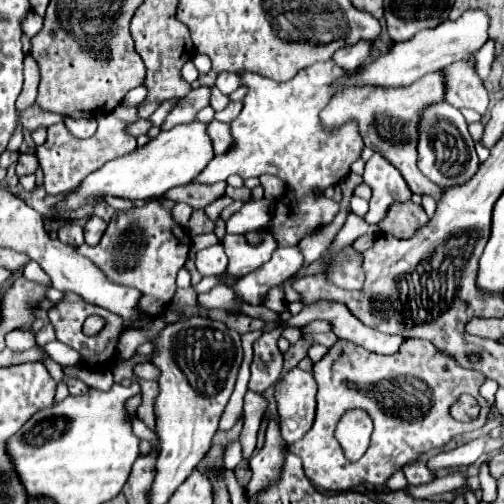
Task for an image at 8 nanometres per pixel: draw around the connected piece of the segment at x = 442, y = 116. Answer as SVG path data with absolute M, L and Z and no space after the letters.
M446 102L430 106L422 112L420 120L420 142L418 142L418 168L436 186L446 190L448 186L458 186L468 182L480 166L474 150L474 140L468 134L468 124L460 110Z

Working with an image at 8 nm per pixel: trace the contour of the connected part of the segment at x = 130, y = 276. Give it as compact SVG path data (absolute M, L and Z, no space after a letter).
M148 202L140 208L116 210L98 246L80 246L80 254L90 258L112 282L142 292L140 308L148 316L160 316L176 292L176 276L190 250L190 238L172 218L172 208L160 202Z

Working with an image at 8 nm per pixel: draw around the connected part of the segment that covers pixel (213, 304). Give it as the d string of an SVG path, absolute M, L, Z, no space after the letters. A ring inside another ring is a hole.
M218 286L218 288L212 288L212 292L198 294L198 306L204 310L214 310L214 308L228 310L228 308L236 306L236 302L240 302L240 300L230 286Z

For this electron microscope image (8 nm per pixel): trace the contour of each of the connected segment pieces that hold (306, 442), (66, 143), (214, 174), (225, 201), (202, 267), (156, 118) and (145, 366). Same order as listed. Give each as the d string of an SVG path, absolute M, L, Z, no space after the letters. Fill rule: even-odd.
M414 338L404 340L400 350L390 356L370 352L348 340L338 340L326 352L326 356L314 364L312 374L316 376L316 384L318 384L316 420L314 420L312 430L302 440L288 446L288 452L296 454L302 460L306 478L314 486L330 490L330 492L343 489L344 491L354 490L356 486L364 482L372 486L382 486L394 472L402 470L408 462L416 460L420 454L438 450L446 446L454 436L474 428L470 424L456 422L450 416L450 406L462 394L476 396L482 408L480 418L478 418L480 426L486 424L488 414L490 414L490 404L478 392L486 380L484 374L460 366L454 356L440 352L428 340L414 340ZM388 378L394 390L390 392L390 402L394 402L392 410L384 410L386 396L382 394L368 396L364 390L368 386L378 386L382 380L388 380ZM352 408L368 410L374 422L370 446L358 462L348 462L342 446L334 438L338 420Z
M106 114L98 118L98 130L92 138L78 140L70 136L64 124L54 124L48 128L48 140L38 146L38 160L40 166L50 166L50 174L60 174L62 176L62 190L72 190L76 188L92 170L98 170L104 166L104 162L112 158L120 158L136 148L136 138L126 132L128 124L124 120L118 120L114 114Z
M328 60L300 70L290 82L274 82L250 72L240 72L240 76L244 78L248 94L240 116L232 122L234 146L226 156L212 158L194 182L224 182L232 174L242 178L262 174L278 176L286 184L286 192L277 200L270 222L264 228L246 234L246 240L250 244L260 244L262 232L268 230L276 236L280 248L296 246L304 236L316 234L328 226L340 212L339 203L316 196L314 190L324 190L344 180L350 172L350 164L360 158L364 148L356 122L346 122L340 128L324 128L318 116L334 96L336 82L350 76L350 72L340 70L332 60Z
M224 196L224 198L218 198L218 200L214 202L214 204L210 202L210 204L208 204L208 208L204 208L204 212L206 212L206 214L208 214L210 218L212 218L212 220L216 220L216 218L220 216L222 208L224 208L224 206L228 206L230 202L232 202L232 198L230 198L230 196Z
M220 244L204 248L196 254L196 268L202 276L216 276L222 274L228 266L228 258Z
M172 100L172 102L164 102L164 104L162 104L162 106L160 106L160 108L154 112L154 116L152 116L152 120L150 120L150 122L152 122L154 126L158 126L158 128L160 128L160 126L164 124L166 116L172 112L172 108L174 108L176 104L178 104L178 100Z
M138 362L138 364L134 366L134 378L154 380L154 378L158 378L158 372L156 372L156 368L154 368L150 362Z

